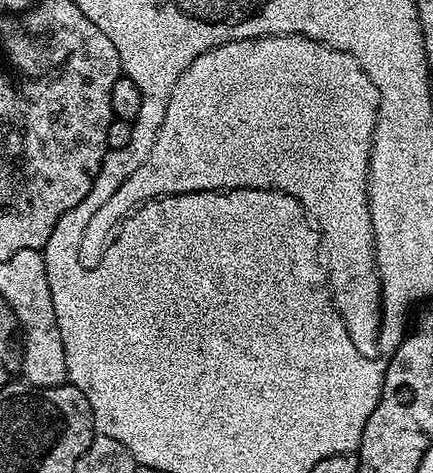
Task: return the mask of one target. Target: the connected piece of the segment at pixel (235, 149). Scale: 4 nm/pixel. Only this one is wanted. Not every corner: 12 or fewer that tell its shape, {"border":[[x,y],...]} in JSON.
{"border":[[300,33],[198,55],[78,246],[155,197],[277,189],[379,358],[380,92]]}

